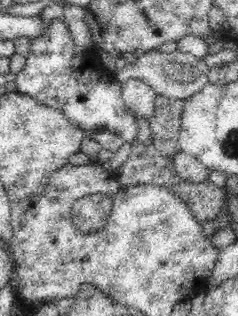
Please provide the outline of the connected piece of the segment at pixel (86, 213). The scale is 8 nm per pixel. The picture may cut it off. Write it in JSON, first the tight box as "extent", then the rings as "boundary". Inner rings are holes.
{"extent":[72,194,113,233],"boundary":[[[92,194],[80,198],[73,207],[72,219],[81,232],[94,233],[102,230],[112,214],[113,202],[110,197]]]}

